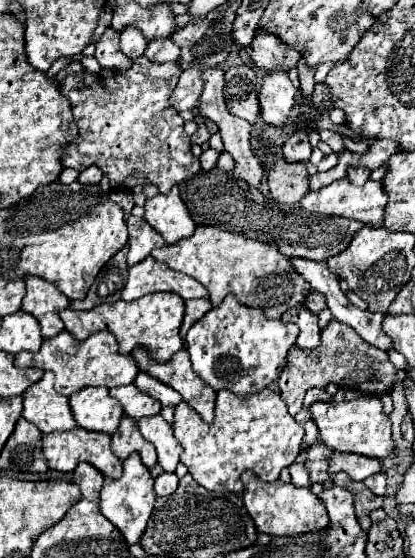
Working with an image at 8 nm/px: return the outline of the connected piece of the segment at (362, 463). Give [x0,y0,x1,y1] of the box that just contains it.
[323,451,381,489]

